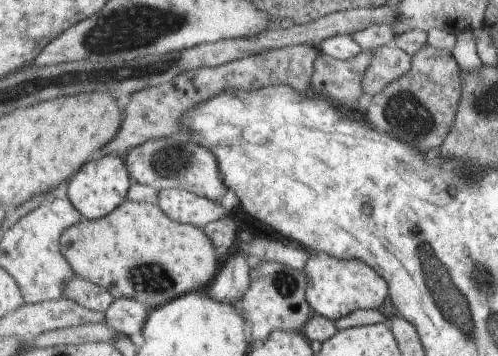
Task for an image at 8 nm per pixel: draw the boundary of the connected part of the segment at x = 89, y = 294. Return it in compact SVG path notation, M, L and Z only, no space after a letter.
M78 278L76 282L70 284L70 294L66 294L66 300L74 300L92 312L106 314L118 298L110 290L98 286L90 280Z

